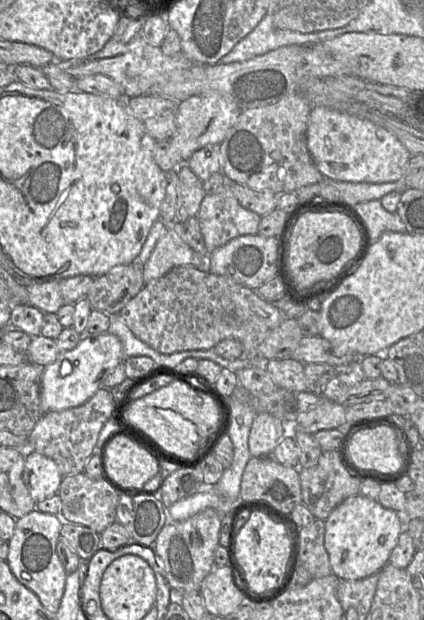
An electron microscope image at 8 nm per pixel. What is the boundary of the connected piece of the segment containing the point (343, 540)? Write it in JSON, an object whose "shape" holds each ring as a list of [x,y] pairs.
{"shape":[[[353,495],[336,506],[325,519],[324,547],[332,573],[340,580],[359,580],[379,573],[404,530],[402,514],[383,507],[378,500]]]}

